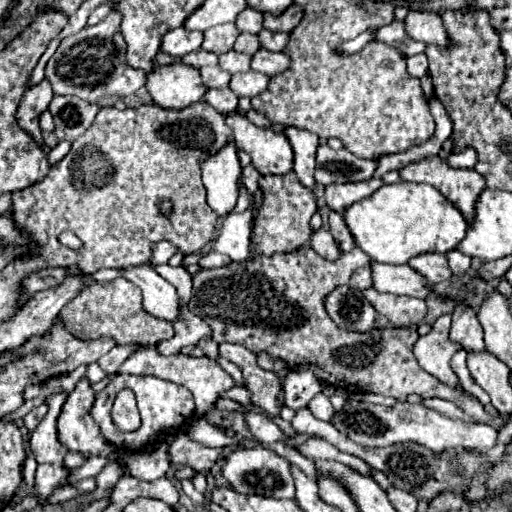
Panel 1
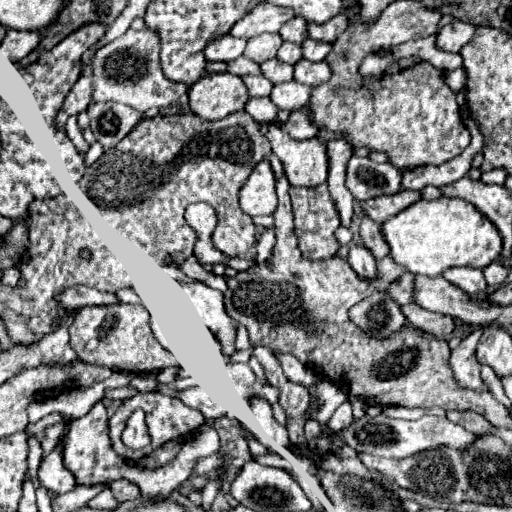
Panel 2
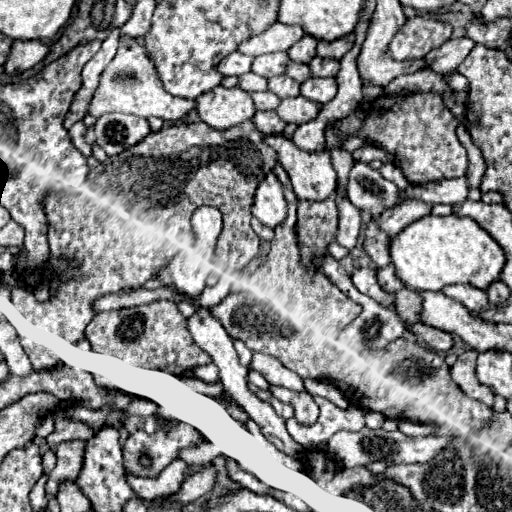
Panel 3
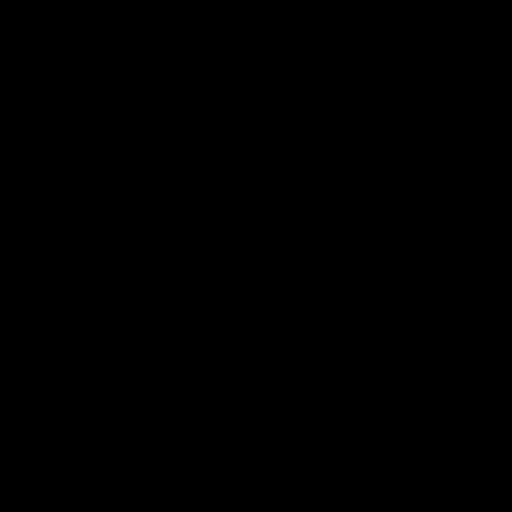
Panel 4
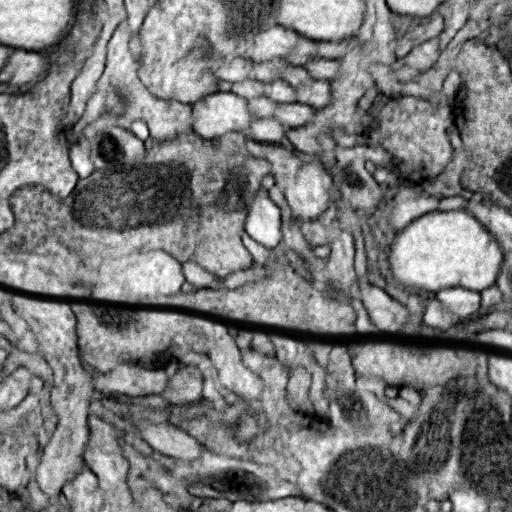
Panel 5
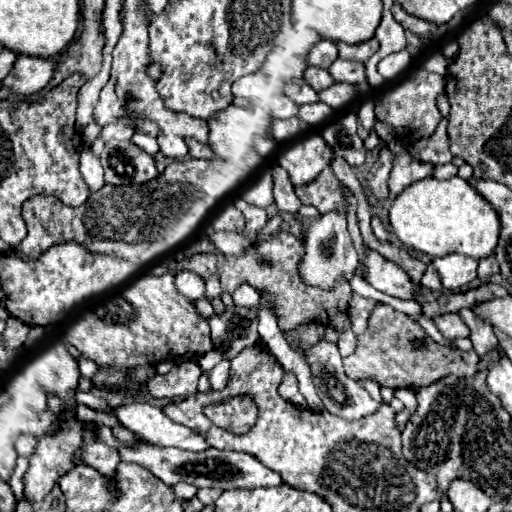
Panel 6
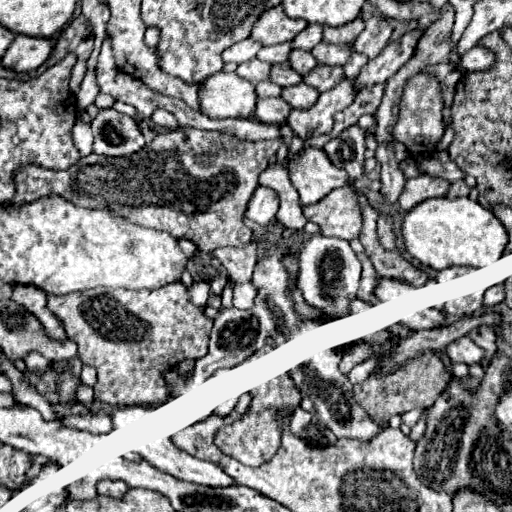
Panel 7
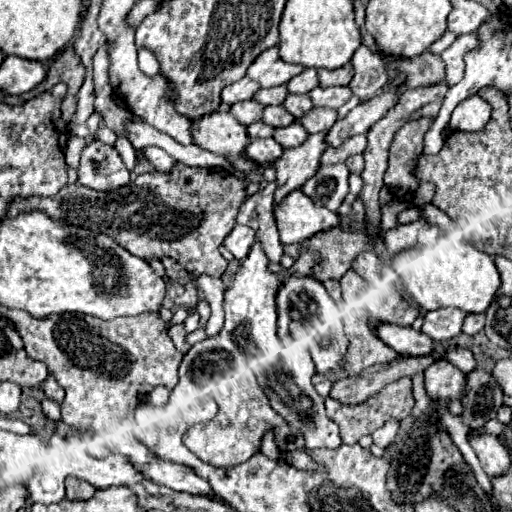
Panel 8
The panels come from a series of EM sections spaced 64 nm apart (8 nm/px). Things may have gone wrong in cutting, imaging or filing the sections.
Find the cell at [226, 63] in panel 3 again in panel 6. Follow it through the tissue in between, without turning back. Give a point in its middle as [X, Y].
[252, 87]

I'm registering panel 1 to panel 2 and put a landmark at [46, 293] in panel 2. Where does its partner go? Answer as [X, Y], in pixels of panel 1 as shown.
[27, 279]

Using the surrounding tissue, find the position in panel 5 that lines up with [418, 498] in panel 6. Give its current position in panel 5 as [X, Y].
[419, 499]

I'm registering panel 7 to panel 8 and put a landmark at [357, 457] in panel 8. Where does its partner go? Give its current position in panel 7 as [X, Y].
[389, 439]

